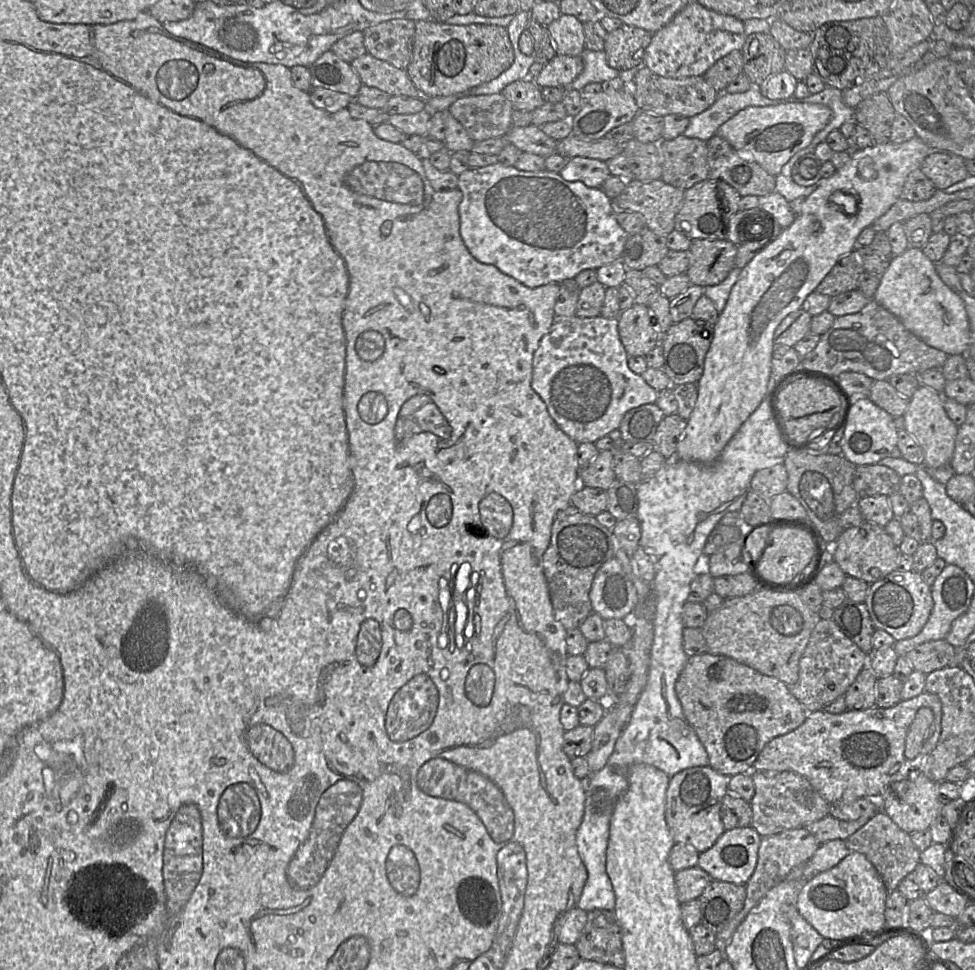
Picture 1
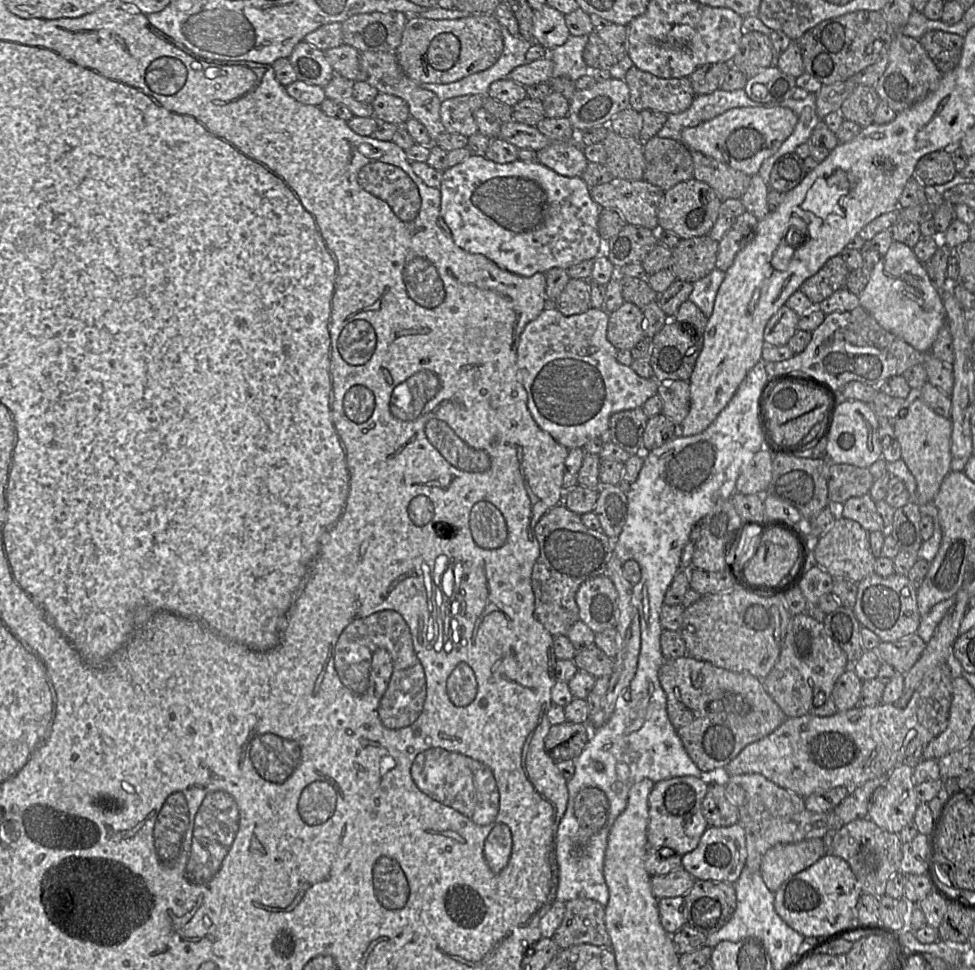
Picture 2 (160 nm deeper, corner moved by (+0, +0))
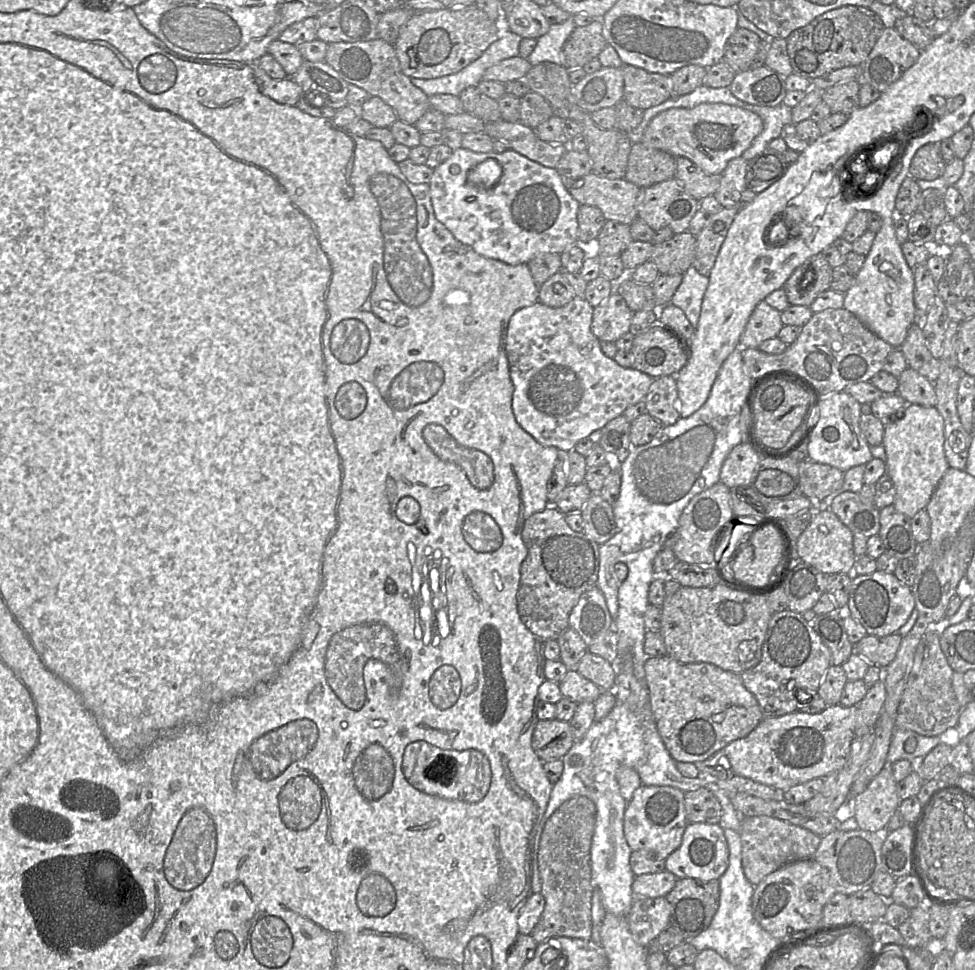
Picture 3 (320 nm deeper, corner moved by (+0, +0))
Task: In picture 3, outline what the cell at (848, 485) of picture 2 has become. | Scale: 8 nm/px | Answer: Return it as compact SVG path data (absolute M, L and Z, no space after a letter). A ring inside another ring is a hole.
M801 461L798 470L803 496L814 502L821 502L843 486L844 472L833 466Z

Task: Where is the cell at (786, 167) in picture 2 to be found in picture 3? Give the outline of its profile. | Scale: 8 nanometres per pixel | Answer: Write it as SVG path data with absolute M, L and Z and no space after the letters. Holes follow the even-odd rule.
M767 148L747 161L747 188L756 194L766 190L786 174L789 165L783 153Z

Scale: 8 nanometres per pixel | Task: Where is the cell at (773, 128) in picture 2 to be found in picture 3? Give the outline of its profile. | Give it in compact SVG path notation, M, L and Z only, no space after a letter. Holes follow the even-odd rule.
M703 103L693 108L670 108L655 116L642 137L648 147L663 150L674 157L686 157L708 174L720 175L729 161L741 157L764 127L761 117L749 110L724 103Z

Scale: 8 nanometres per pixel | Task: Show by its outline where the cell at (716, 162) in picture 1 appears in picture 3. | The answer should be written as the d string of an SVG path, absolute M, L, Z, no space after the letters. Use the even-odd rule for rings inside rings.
M676 157L675 179L695 199L700 200L714 195L719 188L721 176L708 174L686 157Z

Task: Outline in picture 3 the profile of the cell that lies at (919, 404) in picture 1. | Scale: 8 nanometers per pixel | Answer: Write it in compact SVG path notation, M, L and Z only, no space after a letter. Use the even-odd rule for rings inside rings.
M907 404L902 419L886 424L882 446L886 452L886 474L895 489L894 508L914 517L925 510L944 473L950 468L944 453L944 420L935 407Z

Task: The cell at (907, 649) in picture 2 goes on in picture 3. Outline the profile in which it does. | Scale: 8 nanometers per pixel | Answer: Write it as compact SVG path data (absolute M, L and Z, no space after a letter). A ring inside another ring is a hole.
M898 633L883 637L867 635L853 645L853 653L869 663L886 668L894 660L902 638Z

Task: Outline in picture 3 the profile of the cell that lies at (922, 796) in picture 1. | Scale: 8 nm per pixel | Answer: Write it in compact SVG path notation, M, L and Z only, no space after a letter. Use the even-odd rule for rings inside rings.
M887 764L861 794L848 799L846 808L853 812L859 829L885 834L887 823L891 816L898 811L900 802L897 782L892 775L891 764Z

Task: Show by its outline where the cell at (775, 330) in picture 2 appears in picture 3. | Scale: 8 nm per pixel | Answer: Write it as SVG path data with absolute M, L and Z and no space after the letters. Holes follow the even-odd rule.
M763 300L753 310L738 348L758 348L764 341L777 337L783 326L780 312Z

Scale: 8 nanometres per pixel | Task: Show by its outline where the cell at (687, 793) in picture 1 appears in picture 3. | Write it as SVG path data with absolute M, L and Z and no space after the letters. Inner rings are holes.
M643 786L637 788L627 803L623 818L624 836L631 851L645 851L665 860L681 844L688 825L684 794L669 786Z

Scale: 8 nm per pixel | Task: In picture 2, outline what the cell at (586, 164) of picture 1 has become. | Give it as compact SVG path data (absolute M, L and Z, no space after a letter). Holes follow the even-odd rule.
M578 136L575 140L554 141L536 152L537 161L560 175L581 177L589 161L579 145Z

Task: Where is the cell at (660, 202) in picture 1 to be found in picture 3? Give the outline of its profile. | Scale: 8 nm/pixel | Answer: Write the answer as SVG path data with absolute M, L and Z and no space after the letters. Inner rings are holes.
M592 172L579 178L562 177L562 181L575 200L580 204L597 207L607 220L630 225L638 218L637 202L641 188L624 178L608 179Z

